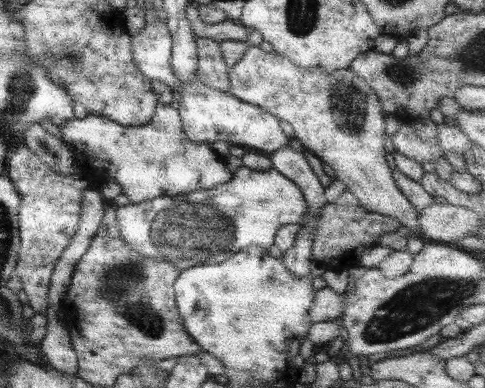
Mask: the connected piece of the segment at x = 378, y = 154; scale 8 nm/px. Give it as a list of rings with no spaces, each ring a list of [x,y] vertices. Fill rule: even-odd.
[[[247,46],[242,59],[229,69],[229,82],[230,95],[288,122],[293,128],[292,139],[300,141],[309,152],[316,154],[326,165],[330,165],[335,179],[342,181],[346,189],[366,210],[396,219],[402,227],[425,240],[418,221],[419,212],[400,191],[384,157],[386,155],[383,146],[386,138],[384,118],[387,114],[373,89],[350,68],[339,69],[334,73],[325,73],[317,68],[304,69],[274,51],[266,53],[259,46]]]

